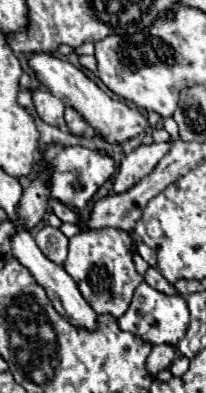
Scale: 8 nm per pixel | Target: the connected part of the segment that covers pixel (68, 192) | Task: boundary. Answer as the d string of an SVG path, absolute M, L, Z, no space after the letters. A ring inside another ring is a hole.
M82 145L64 147L52 157L52 185L50 185L52 197L62 201L68 207L84 209L92 199L92 195L98 191L98 187L102 187L112 177L114 171L116 171L114 159L106 153L100 153Z

